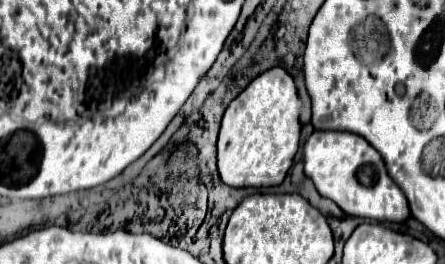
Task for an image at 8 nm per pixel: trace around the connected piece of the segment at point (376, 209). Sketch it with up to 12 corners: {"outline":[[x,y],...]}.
{"outline":[[313,131],[305,175],[343,213],[409,217],[403,191],[361,135]]}

